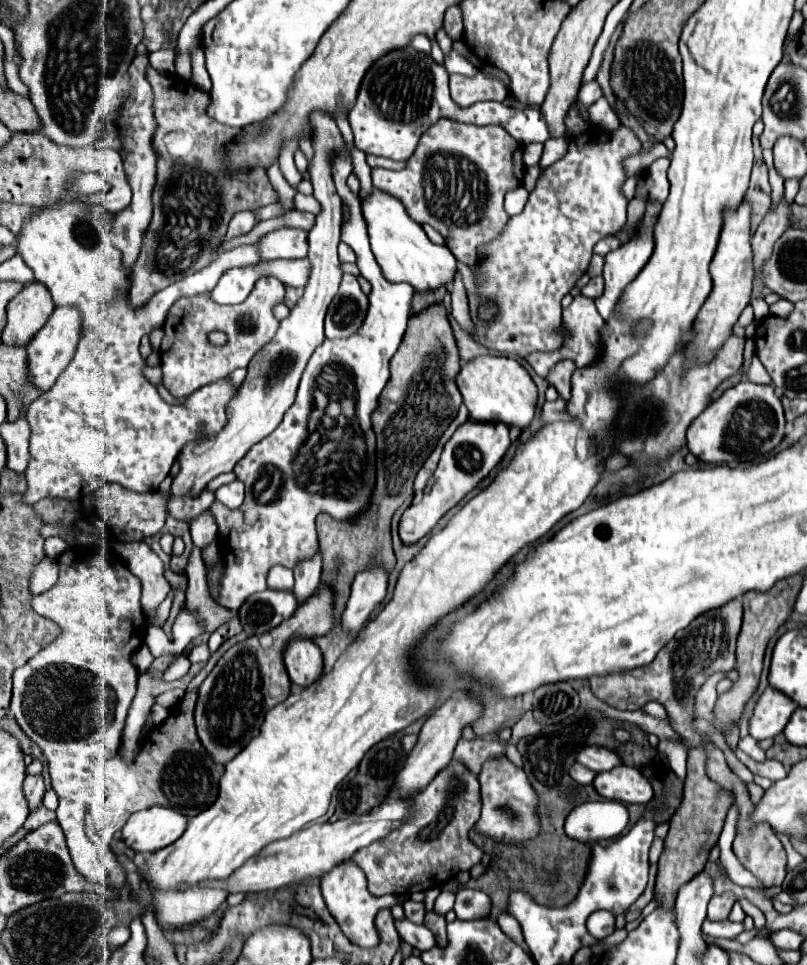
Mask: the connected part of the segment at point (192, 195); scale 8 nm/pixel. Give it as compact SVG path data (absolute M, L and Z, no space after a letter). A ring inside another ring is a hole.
M148 66L146 78L154 90L154 118L158 128L152 146L158 156L158 176L152 192L154 216L144 234L142 252L132 268L132 306L146 304L158 290L180 280L182 274L206 268L216 258L214 246L224 240L228 220L236 212L280 200L264 168L240 172L226 164L228 146L240 130L210 120L204 112L210 96L204 90L176 74L162 74L152 66Z

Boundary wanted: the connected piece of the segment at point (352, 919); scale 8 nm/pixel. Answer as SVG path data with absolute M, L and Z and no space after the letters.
M346 860L344 864L340 864L340 868L334 868L332 872L324 874L320 880L320 888L322 888L324 902L330 914L336 918L338 926L342 928L344 936L360 948L376 948L376 944L380 944L380 934L374 924L374 918L380 912L380 908L392 908L406 901L391 894L384 895L382 898L370 896L370 892L366 890L366 876L352 860Z

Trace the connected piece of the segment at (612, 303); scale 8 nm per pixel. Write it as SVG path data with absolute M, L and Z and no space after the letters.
M648 204L646 206L646 214L644 214L644 226L640 230L640 236L636 240L628 240L626 244L622 244L618 250L612 250L606 254L606 264L604 264L604 294L600 298L596 298L596 308L600 312L600 316L604 320L610 320L616 316L616 304L624 292L624 288L640 274L640 270L646 266L646 262L650 260L652 256L652 250L654 250L654 240L652 240L652 228L658 220L658 214L660 214L660 204Z

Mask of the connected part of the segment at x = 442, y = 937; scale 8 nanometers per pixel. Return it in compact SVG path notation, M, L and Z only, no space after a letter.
M428 912L426 914L426 920L424 924L434 932L436 940L438 940L438 946L448 946L448 936L446 936L446 920L442 914L436 914L436 912Z

